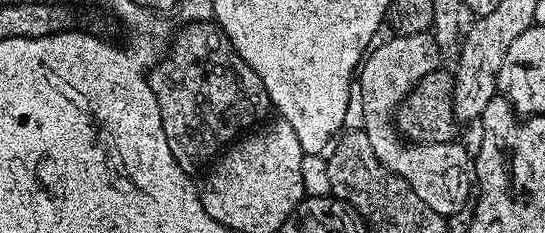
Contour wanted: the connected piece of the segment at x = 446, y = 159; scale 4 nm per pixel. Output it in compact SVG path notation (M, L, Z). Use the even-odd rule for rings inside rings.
M460 142L419 143L410 146L409 155L401 151L397 155L395 170L398 175L407 176L415 193L435 213L449 216L470 202L469 183L471 187L471 155L460 147Z

